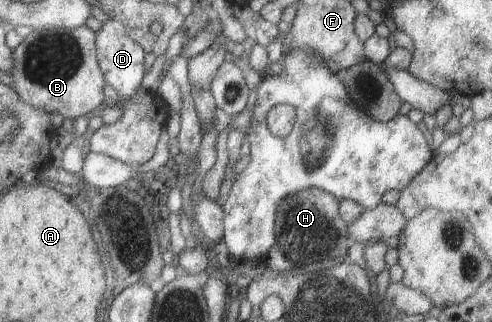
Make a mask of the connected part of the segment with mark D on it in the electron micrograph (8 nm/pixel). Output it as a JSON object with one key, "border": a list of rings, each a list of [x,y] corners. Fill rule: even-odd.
{"border":[[[107,18],[96,31],[96,60],[104,74],[104,80],[115,89],[121,98],[130,98],[138,91],[142,77],[146,72],[143,68],[143,53],[147,49],[139,41],[129,38],[125,32],[125,24],[115,18]]]}

